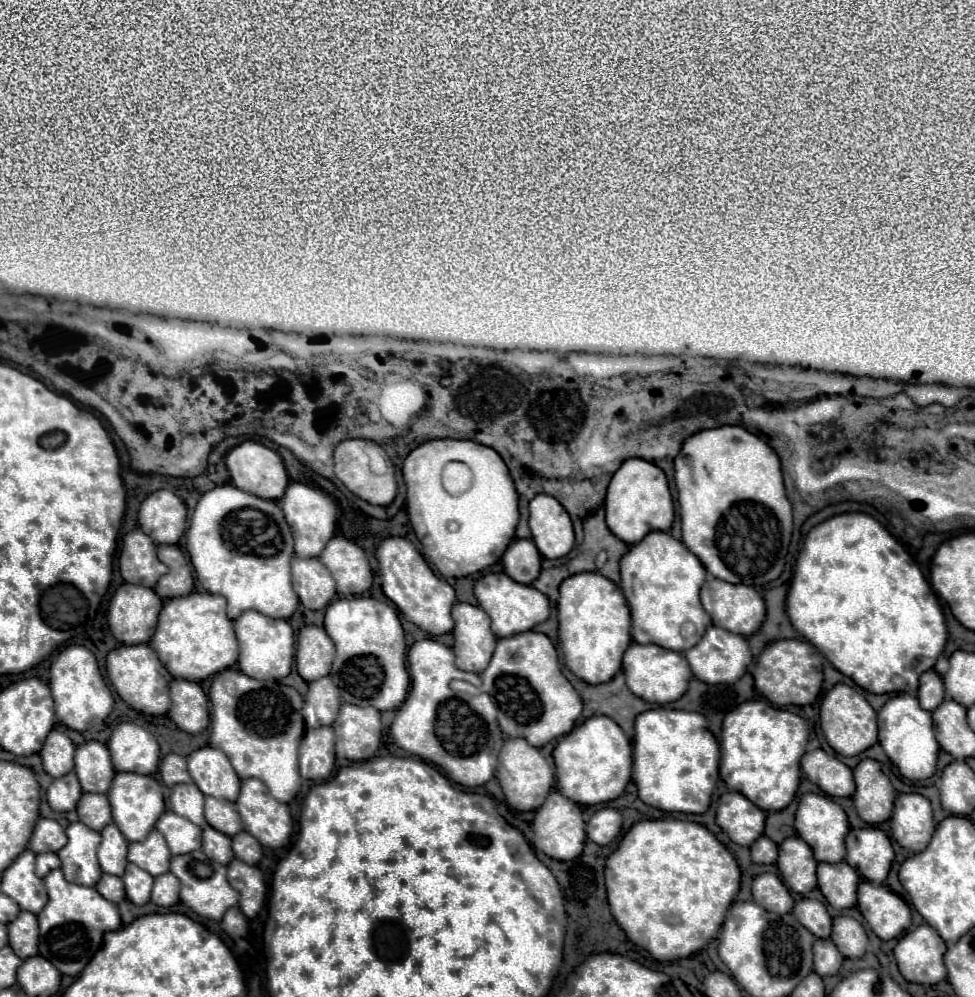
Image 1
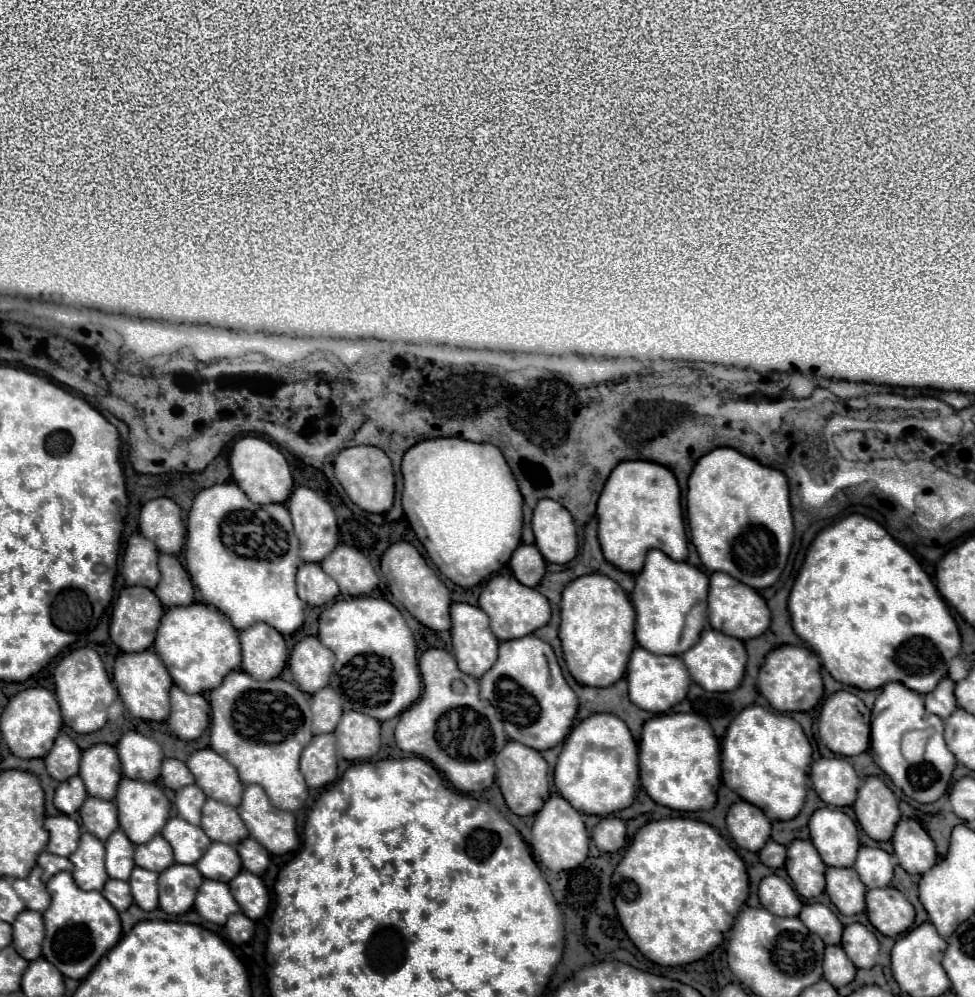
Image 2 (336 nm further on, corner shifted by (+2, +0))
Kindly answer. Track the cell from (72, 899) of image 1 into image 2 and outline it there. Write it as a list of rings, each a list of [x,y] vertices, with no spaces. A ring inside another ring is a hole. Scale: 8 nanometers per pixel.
[[[68,871],[56,873],[46,889],[50,893],[50,907],[44,911],[46,937],[42,943],[42,955],[48,959],[64,977],[84,979],[90,969],[100,961],[100,957],[110,951],[120,935],[120,917],[118,911],[104,899],[98,891],[80,891]]]

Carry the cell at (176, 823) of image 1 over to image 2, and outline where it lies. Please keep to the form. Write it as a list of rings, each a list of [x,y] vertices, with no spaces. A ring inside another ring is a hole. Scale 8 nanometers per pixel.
[[[180,817],[168,819],[168,823],[160,831],[160,835],[164,839],[168,839],[168,843],[172,845],[174,861],[188,863],[188,865],[194,865],[212,843],[200,827],[190,825]]]

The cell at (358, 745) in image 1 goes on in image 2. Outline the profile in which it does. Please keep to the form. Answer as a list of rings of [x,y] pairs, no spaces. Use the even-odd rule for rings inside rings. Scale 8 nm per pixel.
[[[346,711],[334,731],[338,755],[348,761],[364,761],[380,749],[380,721],[358,711]]]

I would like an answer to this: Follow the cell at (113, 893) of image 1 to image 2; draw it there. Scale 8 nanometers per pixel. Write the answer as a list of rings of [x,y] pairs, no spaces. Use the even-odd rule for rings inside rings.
[[[108,879],[104,885],[102,895],[118,909],[118,911],[126,911],[132,905],[132,893],[130,893],[130,885],[126,881],[118,881],[118,879]]]

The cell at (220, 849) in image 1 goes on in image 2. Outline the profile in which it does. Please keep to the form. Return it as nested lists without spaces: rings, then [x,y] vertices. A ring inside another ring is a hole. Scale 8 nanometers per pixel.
[[[212,843],[212,847],[208,847],[196,867],[206,879],[216,879],[224,883],[234,879],[242,869],[236,849],[226,843]]]

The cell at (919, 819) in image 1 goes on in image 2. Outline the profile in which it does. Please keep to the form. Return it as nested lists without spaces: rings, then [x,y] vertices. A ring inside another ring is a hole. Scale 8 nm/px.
[[[914,817],[900,819],[892,837],[892,845],[898,863],[912,875],[922,875],[938,859],[934,841],[930,839],[928,831],[920,825],[920,821]]]

